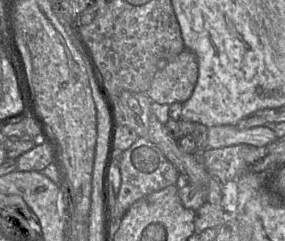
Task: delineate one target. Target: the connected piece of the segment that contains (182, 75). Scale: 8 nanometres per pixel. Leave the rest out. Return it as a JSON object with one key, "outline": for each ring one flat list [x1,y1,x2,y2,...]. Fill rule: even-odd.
{"outline":[[185,48,176,58,154,76,146,93,152,102,173,104,186,102,191,96,199,70,196,55]]}

